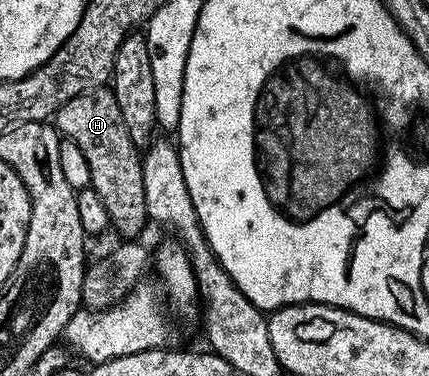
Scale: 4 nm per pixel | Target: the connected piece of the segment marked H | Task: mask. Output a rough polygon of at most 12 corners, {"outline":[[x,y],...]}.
{"outline":[[108,86],[71,97],[55,126],[79,147],[108,226],[150,222],[142,152]]}

